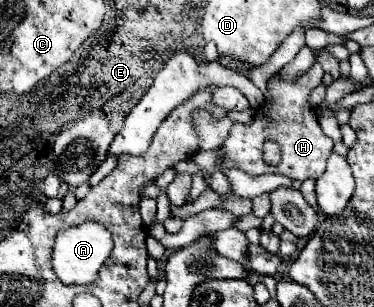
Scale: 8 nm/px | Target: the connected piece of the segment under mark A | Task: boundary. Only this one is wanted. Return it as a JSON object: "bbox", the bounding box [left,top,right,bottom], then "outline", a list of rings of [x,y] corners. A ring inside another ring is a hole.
{"bbox":[52,222,114,286],"outline":[[[84,222],[66,230],[60,230],[54,238],[54,252],[52,252],[52,268],[56,272],[56,276],[60,278],[62,284],[66,286],[88,286],[98,278],[98,270],[102,268],[102,264],[108,260],[108,256],[112,254],[114,242],[112,242],[112,234],[108,228],[104,228],[104,224],[100,222]]]}

